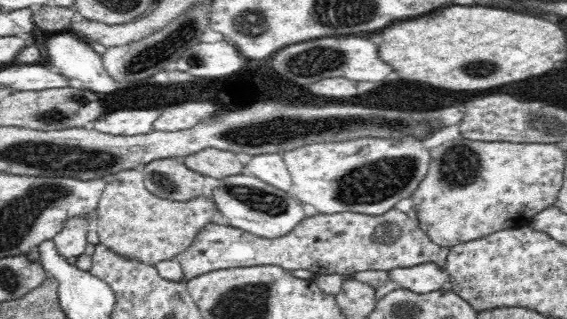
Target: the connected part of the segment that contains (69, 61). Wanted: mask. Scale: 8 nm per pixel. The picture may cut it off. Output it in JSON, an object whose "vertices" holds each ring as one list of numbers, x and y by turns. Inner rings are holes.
{"vertices":[[69,31,54,33,46,42,46,62,69,78,70,87,76,87,80,90,90,90,92,92,114,92,122,88,122,82,111,78,103,65,103,58,92,49,92,46,84,39,76,37]]}

